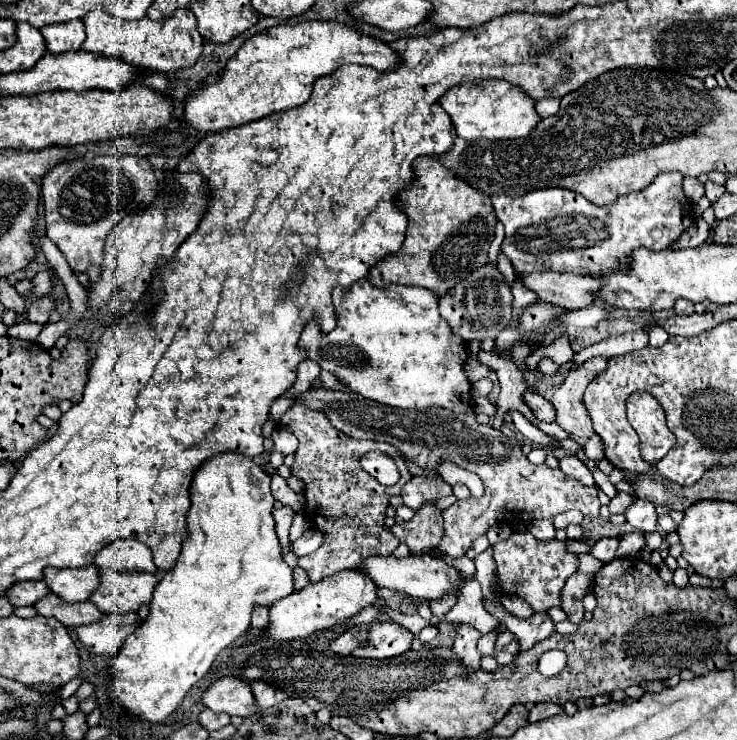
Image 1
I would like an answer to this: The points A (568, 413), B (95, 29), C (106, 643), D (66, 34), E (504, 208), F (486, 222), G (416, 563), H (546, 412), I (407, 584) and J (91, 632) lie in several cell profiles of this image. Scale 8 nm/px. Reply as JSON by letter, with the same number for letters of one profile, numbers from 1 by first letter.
{"A":1,"B":2,"C":3,"D":4,"E":5,"F":6,"G":7,"H":8,"I":7,"J":3}

